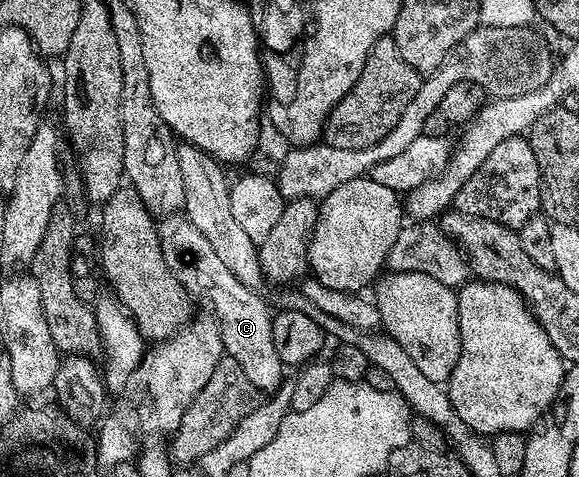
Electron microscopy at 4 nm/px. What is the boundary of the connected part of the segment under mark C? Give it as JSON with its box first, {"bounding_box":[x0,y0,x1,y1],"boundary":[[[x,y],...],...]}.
{"bounding_box":[159,218,286,394],"boundary":[[[172,218],[168,224],[159,229],[160,250],[164,255],[166,266],[178,278],[181,286],[189,294],[201,292],[208,299],[212,307],[211,315],[222,334],[224,351],[242,370],[246,378],[254,382],[257,393],[271,394],[285,383],[286,366],[278,358],[278,350],[274,350],[274,334],[272,333],[273,313],[268,312],[268,304],[259,295],[255,288],[248,288],[214,254],[210,242],[200,231],[194,230],[194,226],[187,218]]]}

